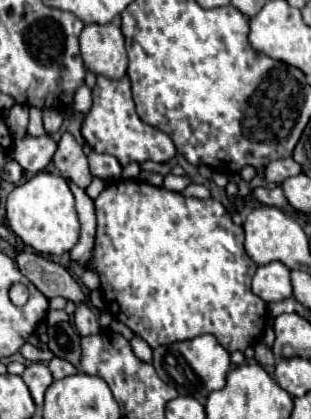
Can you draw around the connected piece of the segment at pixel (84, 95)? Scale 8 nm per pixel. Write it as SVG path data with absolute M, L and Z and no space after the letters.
M82 84L82 86L74 92L74 96L72 96L72 110L74 110L74 112L86 114L86 112L90 110L90 106L92 106L90 88L88 88L86 84Z

